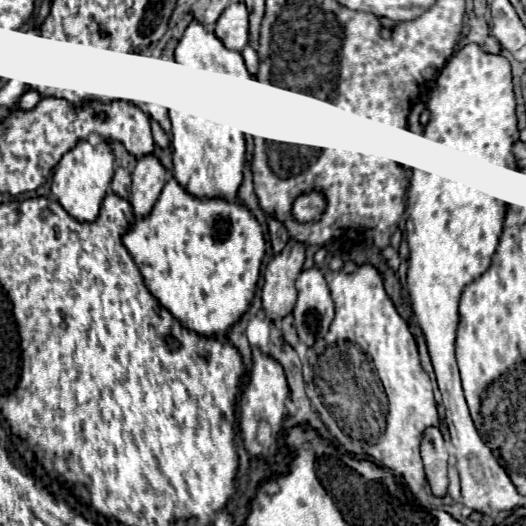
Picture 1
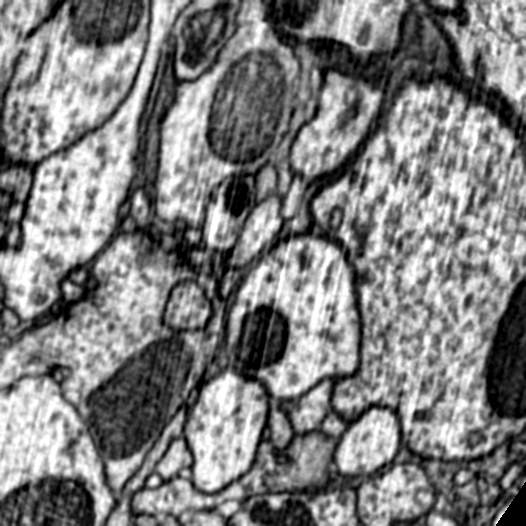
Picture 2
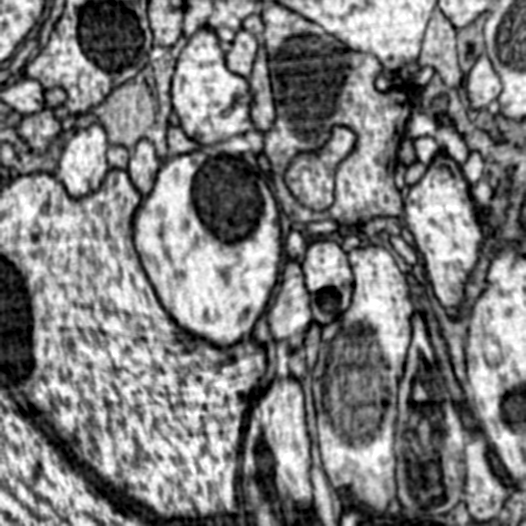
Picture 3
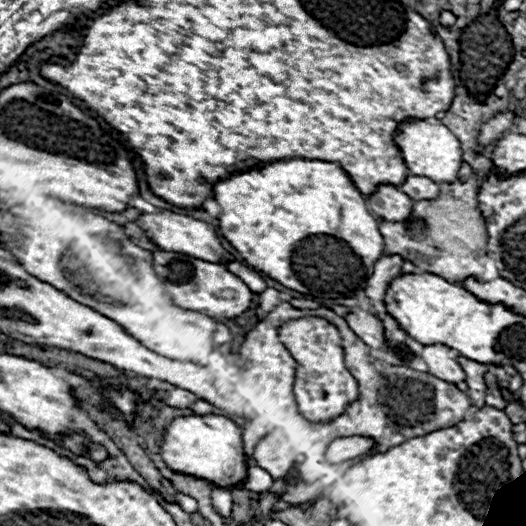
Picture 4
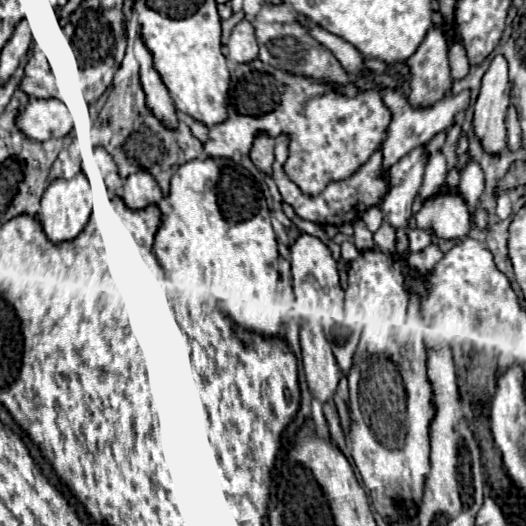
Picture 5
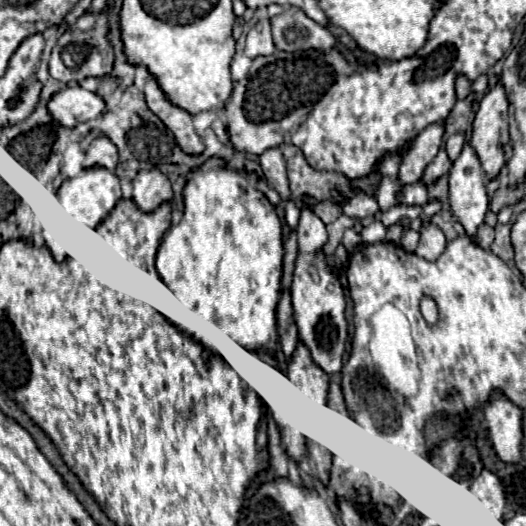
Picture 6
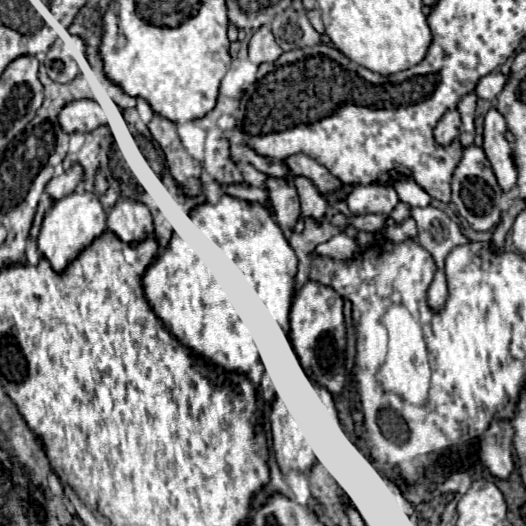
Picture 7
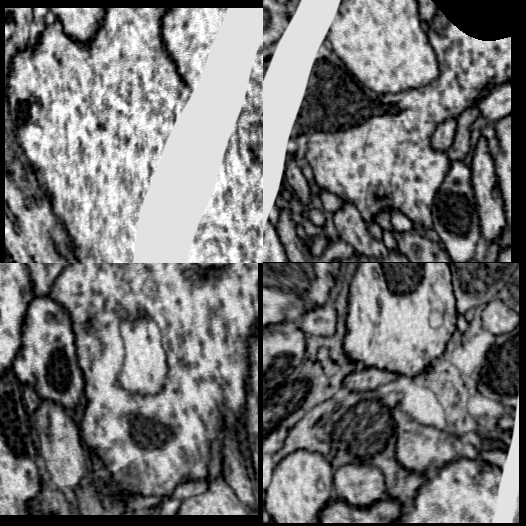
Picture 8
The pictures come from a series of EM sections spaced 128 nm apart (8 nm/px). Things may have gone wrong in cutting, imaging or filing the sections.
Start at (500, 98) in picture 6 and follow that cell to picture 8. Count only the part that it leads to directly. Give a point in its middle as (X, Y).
(493, 221)

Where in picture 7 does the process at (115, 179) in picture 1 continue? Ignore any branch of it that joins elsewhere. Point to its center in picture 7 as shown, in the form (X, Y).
(66, 184)

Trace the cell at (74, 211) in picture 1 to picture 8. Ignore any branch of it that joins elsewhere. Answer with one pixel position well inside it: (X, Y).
(301, 483)

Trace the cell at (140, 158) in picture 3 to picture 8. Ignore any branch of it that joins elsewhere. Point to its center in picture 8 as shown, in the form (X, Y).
(358, 485)

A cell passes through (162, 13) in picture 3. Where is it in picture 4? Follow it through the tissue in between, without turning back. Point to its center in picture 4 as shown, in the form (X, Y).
(515, 299)

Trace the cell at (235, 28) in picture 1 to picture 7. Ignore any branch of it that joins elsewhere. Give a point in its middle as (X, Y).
(263, 48)

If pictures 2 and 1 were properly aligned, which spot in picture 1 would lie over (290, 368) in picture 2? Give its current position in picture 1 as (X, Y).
(181, 220)

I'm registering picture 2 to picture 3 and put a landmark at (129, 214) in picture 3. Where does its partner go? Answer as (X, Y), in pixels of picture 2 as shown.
(353, 367)

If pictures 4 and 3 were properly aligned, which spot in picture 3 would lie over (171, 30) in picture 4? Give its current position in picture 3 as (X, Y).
(136, 458)

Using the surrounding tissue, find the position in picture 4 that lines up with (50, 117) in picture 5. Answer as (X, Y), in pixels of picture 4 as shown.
(500, 178)

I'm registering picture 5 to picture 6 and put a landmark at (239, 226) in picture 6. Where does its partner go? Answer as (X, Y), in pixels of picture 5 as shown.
(236, 228)

